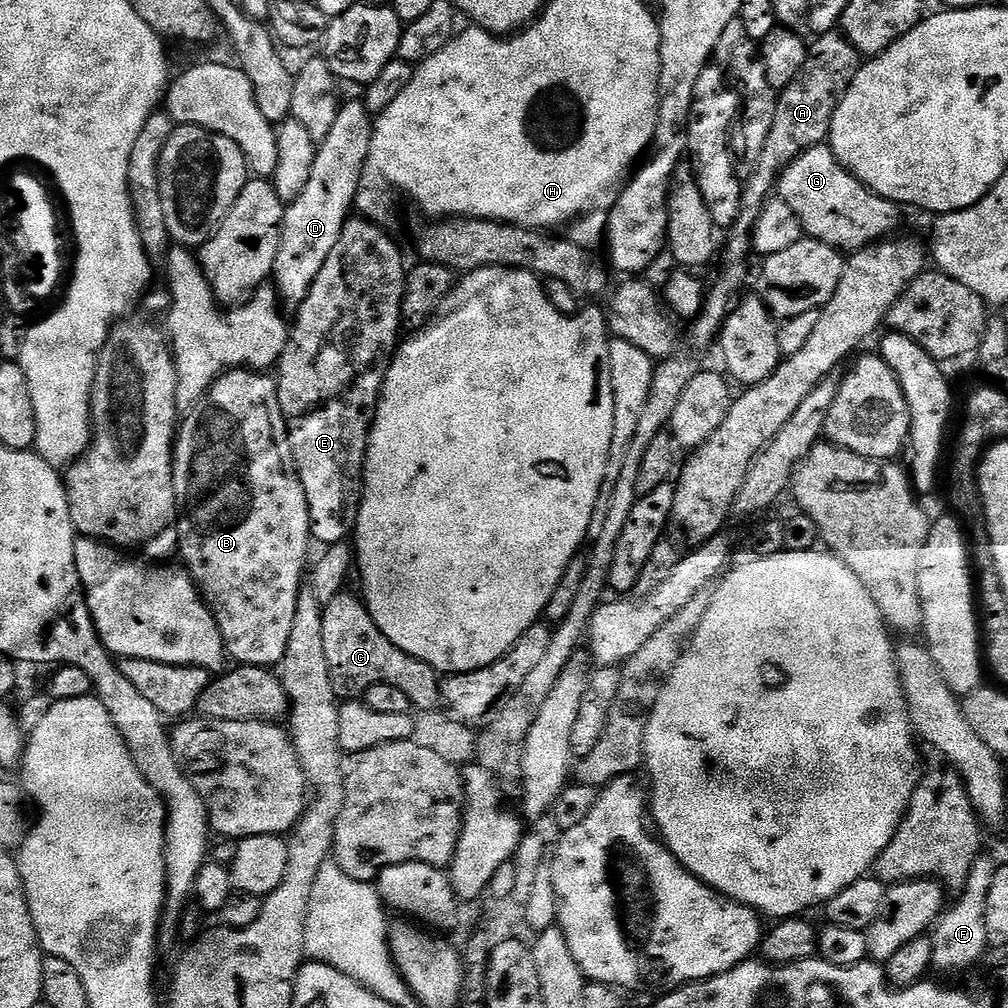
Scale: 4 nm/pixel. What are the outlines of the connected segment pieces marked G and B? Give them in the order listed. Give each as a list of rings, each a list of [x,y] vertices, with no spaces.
[[[821,146],[811,148],[801,154],[785,172],[780,175],[778,185],[778,196],[794,210],[798,222],[804,227],[805,237],[821,240],[823,244],[829,244],[839,248],[845,254],[851,254],[866,247],[868,244],[875,244],[885,238],[891,237],[892,232],[900,224],[901,205],[892,203],[891,200],[882,198],[877,192],[872,192],[858,178],[854,178],[836,160],[836,155],[831,147]]]
[[[233,370],[219,376],[208,388],[208,393],[193,408],[187,409],[188,416],[179,421],[174,441],[172,473],[174,474],[174,490],[179,519],[176,522],[180,546],[179,559],[200,593],[200,599],[207,604],[212,616],[216,619],[218,630],[224,639],[224,651],[229,657],[236,659],[240,666],[271,669],[279,665],[286,654],[286,642],[290,642],[290,629],[294,627],[294,610],[298,606],[298,594],[306,580],[308,560],[308,544],[312,540],[310,530],[310,510],[306,502],[306,490],[302,490],[302,482],[298,478],[298,470],[294,462],[294,454],[288,441],[288,423],[284,420],[282,406],[278,402],[278,390],[275,379],[260,370]]]

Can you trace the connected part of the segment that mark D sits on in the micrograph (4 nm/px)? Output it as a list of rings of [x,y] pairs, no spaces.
[[[359,99],[349,104],[348,101],[341,103],[338,119],[334,121],[330,134],[317,147],[310,182],[306,182],[302,194],[298,194],[298,198],[284,209],[278,258],[274,258],[271,279],[285,309],[295,310],[306,302],[306,294],[310,286],[314,286],[318,270],[322,270],[326,258],[330,258],[330,250],[334,250],[338,234],[342,234],[342,226],[353,215],[362,170],[370,154],[373,123],[373,113]]]

